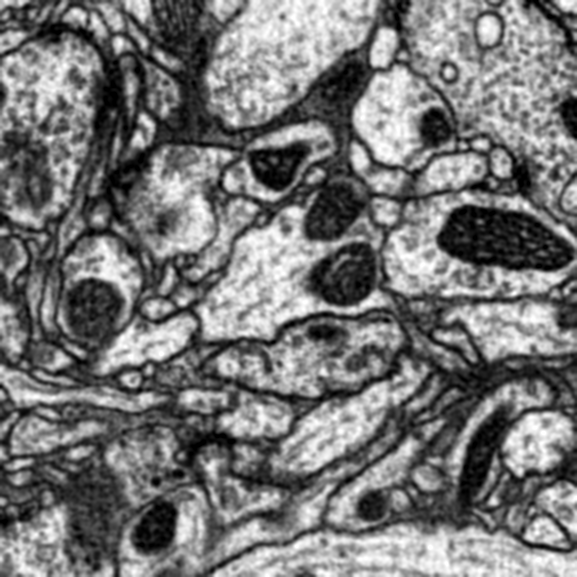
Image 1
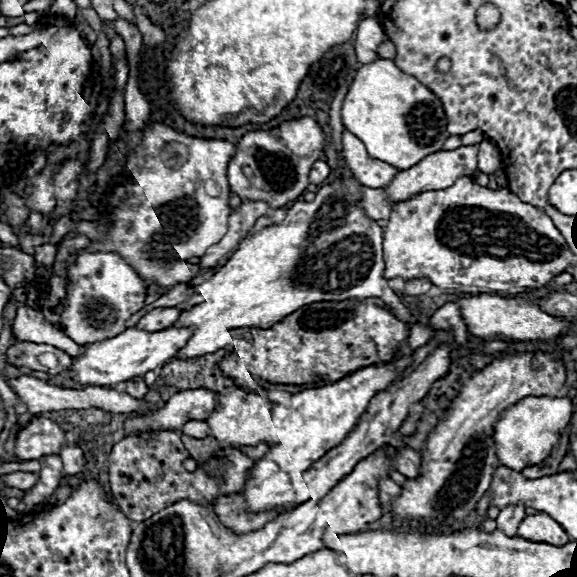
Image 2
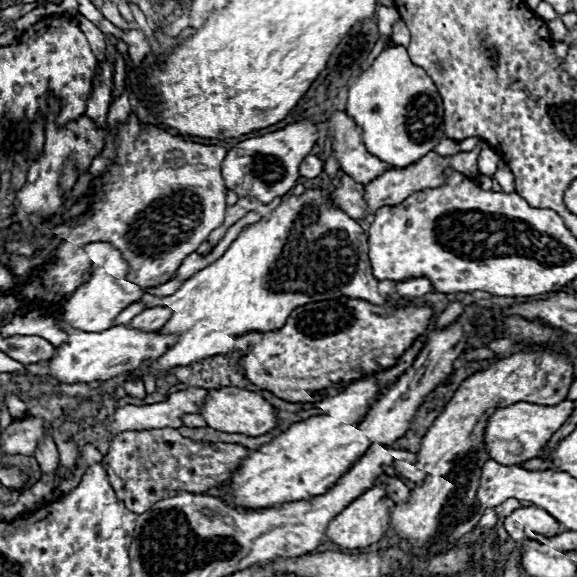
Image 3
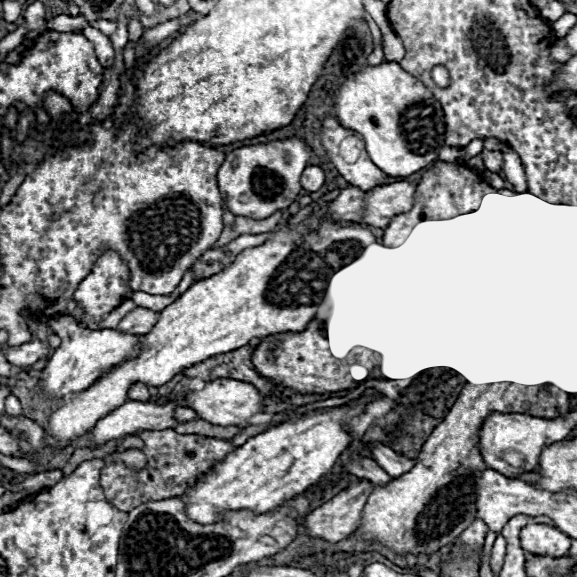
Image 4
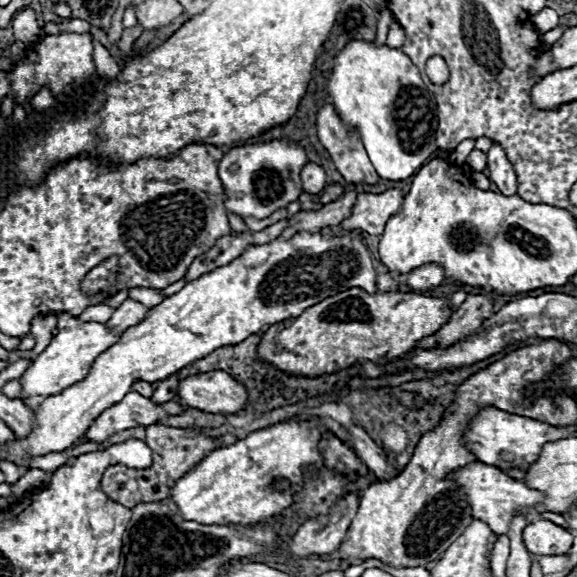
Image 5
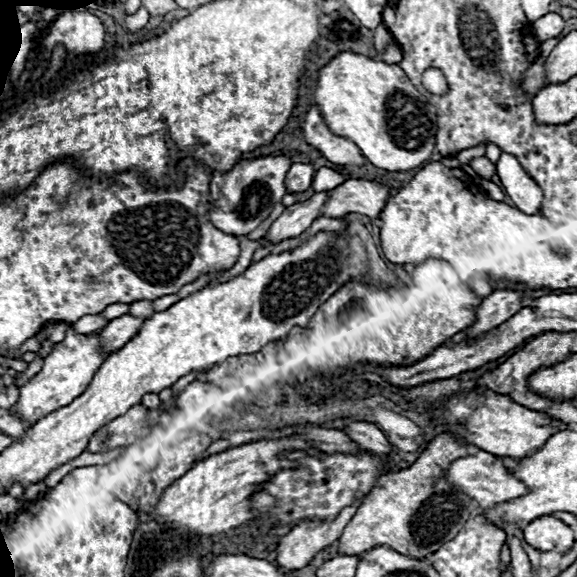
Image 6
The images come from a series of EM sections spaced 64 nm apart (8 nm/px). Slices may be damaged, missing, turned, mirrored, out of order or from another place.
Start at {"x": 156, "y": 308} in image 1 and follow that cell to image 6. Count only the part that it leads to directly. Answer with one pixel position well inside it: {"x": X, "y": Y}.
{"x": 121, "y": 329}

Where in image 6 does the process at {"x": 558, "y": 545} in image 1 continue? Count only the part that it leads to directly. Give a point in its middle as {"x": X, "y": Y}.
{"x": 547, "y": 535}

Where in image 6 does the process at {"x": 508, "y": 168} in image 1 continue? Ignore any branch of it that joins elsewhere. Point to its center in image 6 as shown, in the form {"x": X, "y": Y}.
{"x": 483, "y": 167}

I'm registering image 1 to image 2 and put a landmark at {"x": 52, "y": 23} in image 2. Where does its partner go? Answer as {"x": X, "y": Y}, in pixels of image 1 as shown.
{"x": 64, "y": 34}

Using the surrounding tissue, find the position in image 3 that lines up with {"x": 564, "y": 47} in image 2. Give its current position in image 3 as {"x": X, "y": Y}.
{"x": 554, "y": 63}

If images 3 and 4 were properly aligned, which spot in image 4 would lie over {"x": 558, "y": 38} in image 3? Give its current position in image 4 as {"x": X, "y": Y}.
{"x": 566, "y": 37}

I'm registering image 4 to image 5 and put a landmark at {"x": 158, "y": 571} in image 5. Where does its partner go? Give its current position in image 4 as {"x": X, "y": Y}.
{"x": 158, "y": 575}

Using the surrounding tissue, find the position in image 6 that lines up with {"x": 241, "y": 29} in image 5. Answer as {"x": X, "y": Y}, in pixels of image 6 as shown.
{"x": 234, "y": 40}

